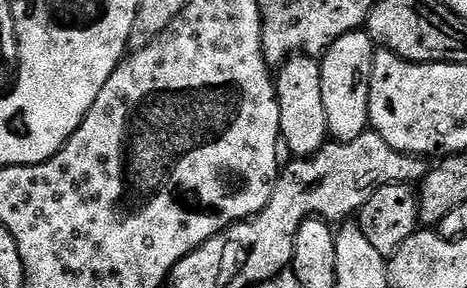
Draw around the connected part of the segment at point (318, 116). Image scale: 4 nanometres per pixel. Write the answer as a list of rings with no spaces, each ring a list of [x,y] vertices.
[[[293,55],[279,66],[274,80],[280,112],[280,139],[286,143],[293,158],[310,158],[329,140],[326,106],[322,103],[320,61],[314,57]]]

